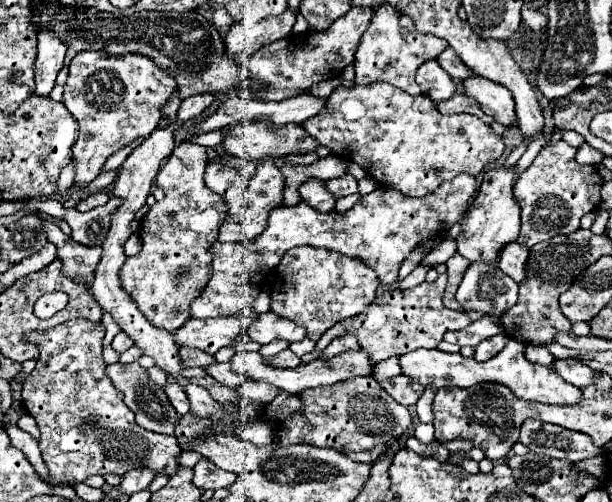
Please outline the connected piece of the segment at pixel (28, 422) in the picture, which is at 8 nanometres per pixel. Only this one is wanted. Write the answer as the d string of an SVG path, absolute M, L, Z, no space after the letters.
M25 413L17 422L17 425L24 431L29 432L37 441L40 438L39 428L34 420L34 418Z

